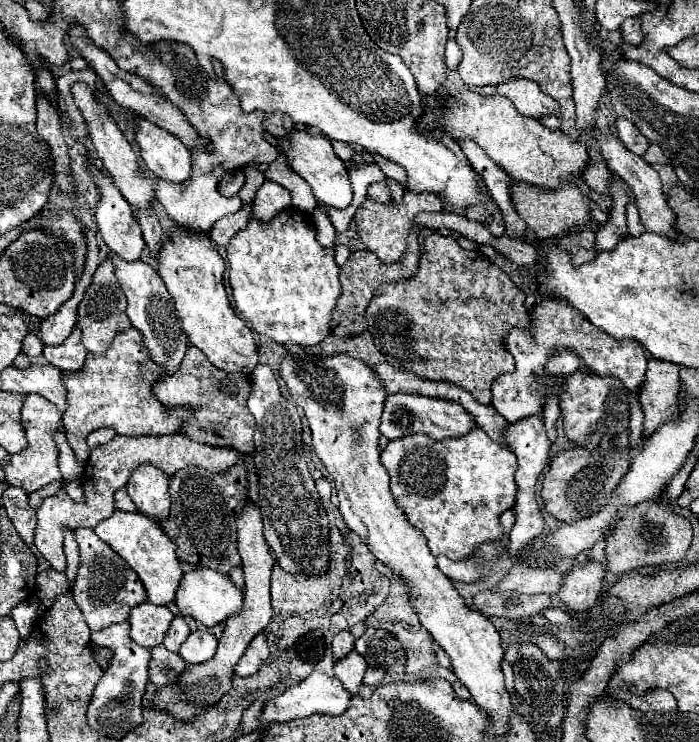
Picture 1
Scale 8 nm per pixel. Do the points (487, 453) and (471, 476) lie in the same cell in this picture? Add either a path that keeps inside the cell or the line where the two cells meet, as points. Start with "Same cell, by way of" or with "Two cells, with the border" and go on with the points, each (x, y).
Same cell, by way of (484, 466)

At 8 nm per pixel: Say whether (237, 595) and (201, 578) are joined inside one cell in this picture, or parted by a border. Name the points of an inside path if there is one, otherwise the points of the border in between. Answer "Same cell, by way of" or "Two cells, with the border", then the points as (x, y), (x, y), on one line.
Same cell, by way of (215, 596)

